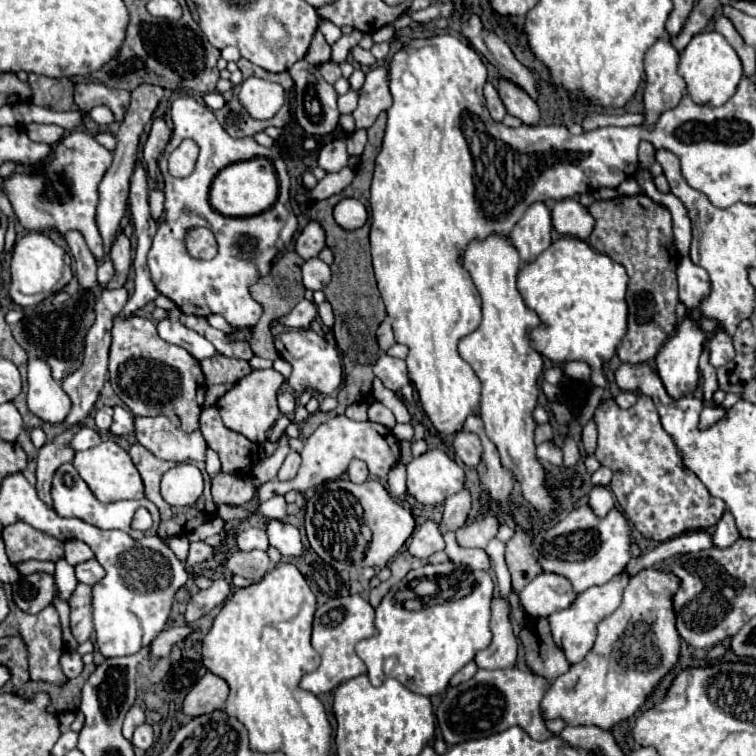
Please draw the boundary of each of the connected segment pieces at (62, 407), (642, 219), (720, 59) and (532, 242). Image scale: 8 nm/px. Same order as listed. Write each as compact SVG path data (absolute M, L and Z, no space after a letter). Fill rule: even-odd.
M42 358L28 360L28 408L40 420L60 424L70 412L70 398L50 374L50 366Z
M644 194L618 196L614 200L594 202L590 208L596 220L594 230L588 238L590 246L612 260L624 264L630 284L628 284L628 334L624 336L618 358L622 362L640 364L656 356L664 338L676 326L676 306L678 306L678 284L676 266L678 250L672 242L672 216L662 206L652 202Z
M702 32L696 34L690 44L680 54L680 76L686 80L686 90L696 104L722 106L734 92L742 78L742 62L728 40L718 32Z
M544 202L532 204L522 220L514 226L510 234L510 244L518 250L522 264L534 262L542 250L546 250L552 242L552 220L550 210Z

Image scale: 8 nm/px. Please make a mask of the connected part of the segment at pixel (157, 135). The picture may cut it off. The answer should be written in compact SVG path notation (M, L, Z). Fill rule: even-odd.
M162 118L154 120L152 130L148 134L148 140L144 144L144 162L146 162L146 170L148 176L156 180L156 172L158 172L158 156L164 152L168 140L170 140L172 130L166 126L166 122Z

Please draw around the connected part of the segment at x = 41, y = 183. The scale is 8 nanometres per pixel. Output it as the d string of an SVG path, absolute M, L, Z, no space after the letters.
M70 132L68 136L64 136L52 152L52 158L46 160L40 168L32 170L32 172L24 172L24 174L12 174L10 178L4 180L2 190L6 192L6 196L12 202L12 208L20 220L20 224L26 230L46 230L46 228L54 228L60 234L66 234L70 230L78 230L84 234L86 244L90 248L90 252L96 258L104 258L102 252L102 238L98 234L96 228L96 204L98 204L98 184L102 180L102 176L106 174L110 166L110 152L100 146L92 136L84 134L84 132Z

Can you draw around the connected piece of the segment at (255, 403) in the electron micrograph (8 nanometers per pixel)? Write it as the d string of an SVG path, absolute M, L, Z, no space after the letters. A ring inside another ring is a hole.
M252 370L246 378L240 378L234 388L230 388L220 400L218 400L218 412L222 416L222 422L232 432L244 434L252 442L264 442L268 430L274 426L274 422L280 416L280 410L276 406L276 394L280 386L284 384L284 378L274 370Z

